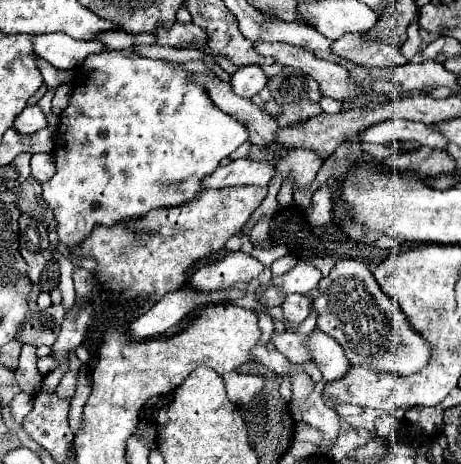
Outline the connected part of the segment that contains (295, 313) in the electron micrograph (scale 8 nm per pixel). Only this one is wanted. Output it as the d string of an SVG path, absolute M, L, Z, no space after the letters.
M289 294L281 308L289 324L299 324L311 314L311 300L305 294Z

